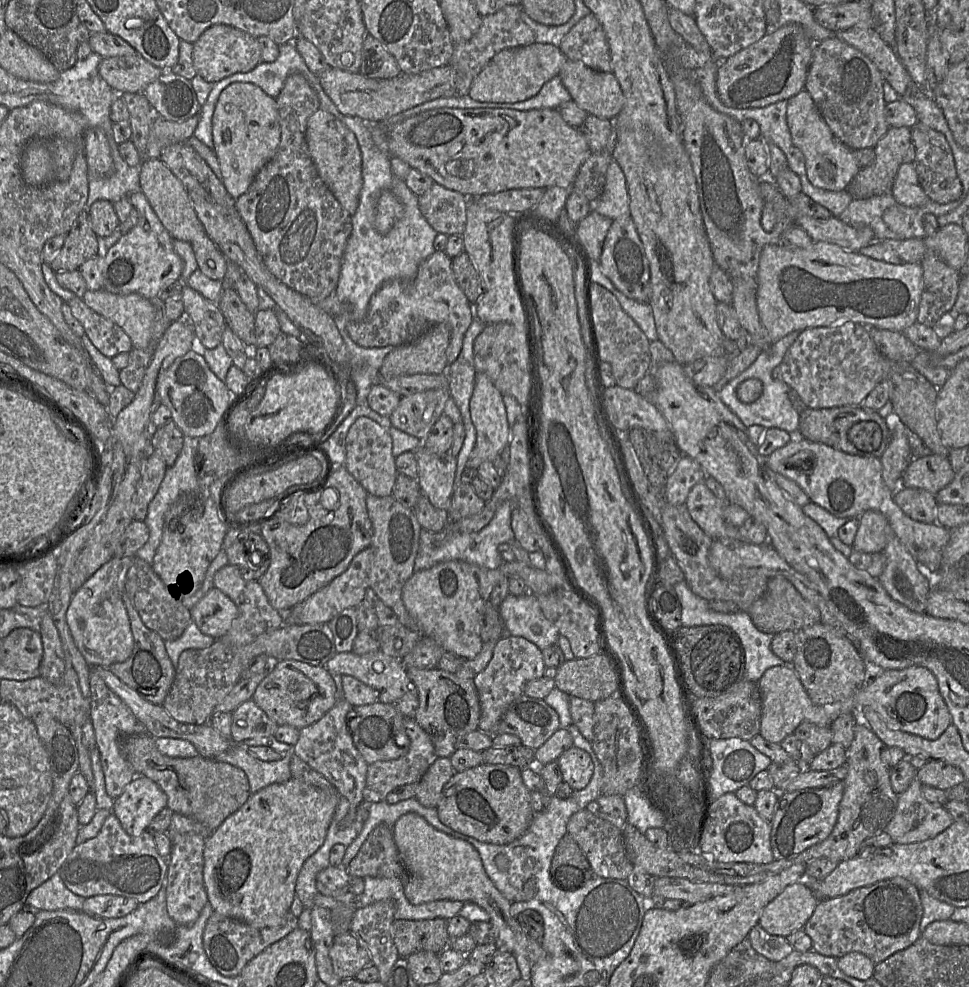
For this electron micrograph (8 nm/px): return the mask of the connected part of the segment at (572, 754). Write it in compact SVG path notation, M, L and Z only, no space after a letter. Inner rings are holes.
M572 746L559 756L557 762L563 782L574 791L582 790L589 784L593 776L594 764L588 752Z

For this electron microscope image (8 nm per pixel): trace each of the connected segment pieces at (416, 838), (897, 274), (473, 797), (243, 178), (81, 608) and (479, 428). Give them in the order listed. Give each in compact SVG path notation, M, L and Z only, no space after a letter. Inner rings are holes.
M413 812L396 821L393 837L407 872L403 888L405 897L411 904L419 905L436 900L475 903L489 914L500 949L508 950L514 955L523 955L532 964L540 959L543 954L542 944L527 936L518 920L512 916L511 902L488 877L478 851L470 843L437 830Z
M823 241L807 248L769 244L760 257L757 310L772 344L794 331L846 322L902 333L917 322L922 281L921 263L890 264Z
M484 763L456 772L444 785L436 809L440 821L449 828L481 842L497 845L506 845L520 838L536 815L520 768Z
M234 82L220 94L212 117L213 150L218 158L222 183L235 200L246 193L257 173L275 156L281 139L276 99L250 82Z
M114 557L101 566L72 596L70 605L66 612L66 621L75 644L91 667L108 668L114 663L125 661L132 653L134 639L127 609L123 603L122 596L125 592L125 580L129 568L134 562L134 557ZM83 618L85 626L81 629L78 619Z
M476 372L473 393L469 403L470 417L476 431L475 448L470 454L466 468L478 468L484 461L492 461L507 447L511 429L507 421L506 408L501 392L495 387L491 379Z

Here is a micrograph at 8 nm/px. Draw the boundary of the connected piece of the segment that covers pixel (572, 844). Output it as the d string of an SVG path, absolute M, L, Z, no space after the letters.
M568 833L556 847L550 876L554 885L564 891L578 890L597 877L583 851Z

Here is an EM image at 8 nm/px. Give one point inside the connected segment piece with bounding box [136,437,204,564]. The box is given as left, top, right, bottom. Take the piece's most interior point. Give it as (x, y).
(182, 477)

